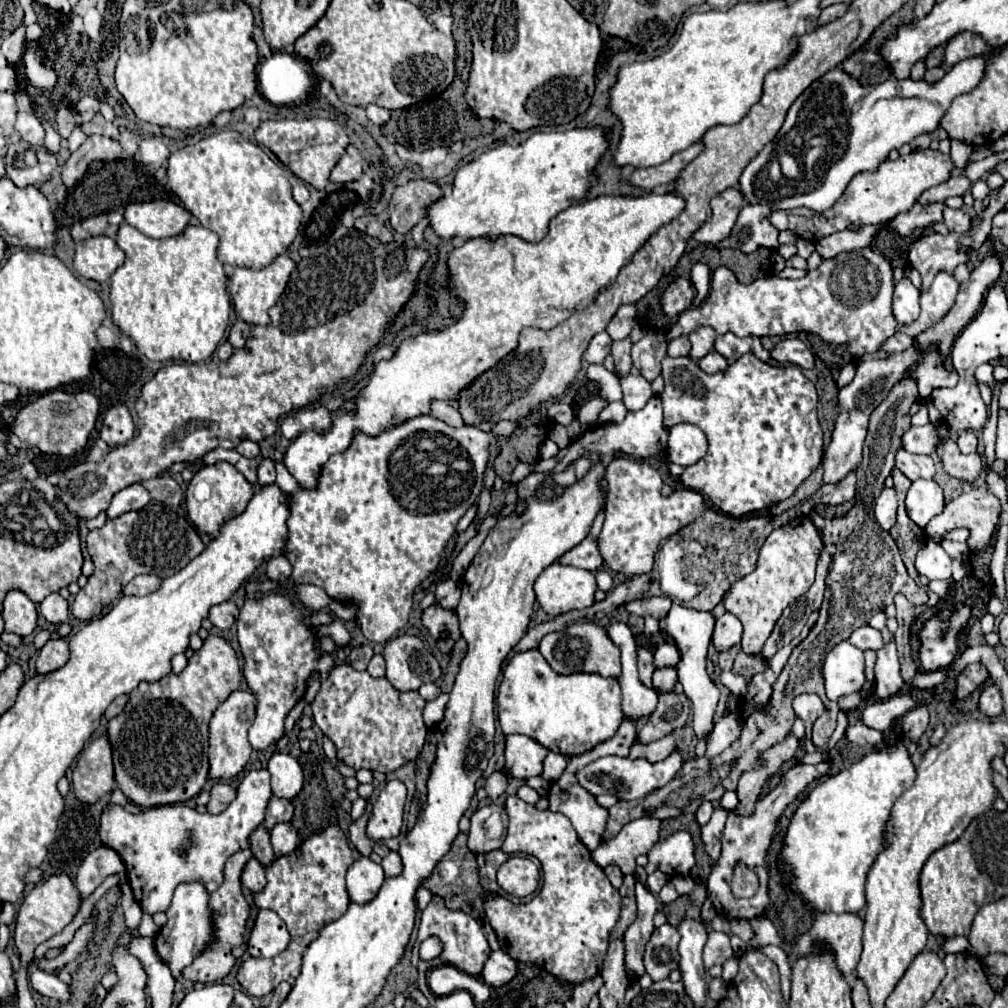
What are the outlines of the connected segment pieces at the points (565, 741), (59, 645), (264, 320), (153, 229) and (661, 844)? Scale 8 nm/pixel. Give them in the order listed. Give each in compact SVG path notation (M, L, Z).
M538 650L514 654L498 692L498 720L504 734L526 734L562 756L584 754L614 736L622 724L622 692L616 678L576 672L558 674Z
M64 638L58 640L48 640L40 652L38 652L38 660L36 660L36 672L38 674L48 674L54 672L58 668L62 668L68 662L68 644Z
M278 256L270 266L262 270L250 270L250 268L234 268L234 276L230 278L230 294L234 302L234 310L240 320L244 320L250 326L266 326L270 324L268 310L278 302L280 294L284 292L290 274L294 270L294 262L288 256Z
M152 200L144 204L128 204L124 218L150 238L168 238L180 234L188 222L190 212L182 204L170 200Z
M676 832L666 840L658 840L648 852L648 858L648 874L660 870L666 876L686 876L694 866L694 844L690 834Z

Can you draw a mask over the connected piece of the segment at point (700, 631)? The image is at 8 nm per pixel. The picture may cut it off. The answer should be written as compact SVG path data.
M672 604L666 618L660 620L660 630L666 632L676 642L676 648L680 650L680 662L676 664L678 678L680 678L680 684L684 686L686 696L692 700L692 714L694 714L692 726L694 726L696 740L704 740L714 728L712 704L718 704L718 698L720 698L720 690L716 688L716 684L710 680L706 672L706 654L708 654L712 630L714 630L714 616L712 612L698 612L698 610L684 608L680 604Z

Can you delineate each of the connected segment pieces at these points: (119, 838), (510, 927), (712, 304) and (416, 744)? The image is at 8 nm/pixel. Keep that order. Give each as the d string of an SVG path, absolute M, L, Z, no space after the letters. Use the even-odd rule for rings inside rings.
M252 770L246 774L246 778L238 786L236 800L220 814L200 814L194 808L188 808L184 804L168 804L158 808L145 809L140 814L130 814L122 806L106 806L102 810L102 822L100 822L100 840L104 846L116 850L126 866L126 878L132 886L134 900L140 904L144 912L154 916L156 912L166 912L172 894L178 884L182 882L200 882L204 884L206 892L214 892L224 882L224 862L238 850L244 850L250 846L250 834L262 824L264 812L268 806L268 800L272 796L270 790L270 772L268 770Z
M508 796L504 802L504 810L508 814L508 832L502 844L502 852L506 854L532 854L540 860L543 875L543 886L526 904L510 902L508 898L494 896L486 900L486 916L502 944L502 948L516 960L542 966L546 972L554 974L558 980L566 984L580 984L588 978L594 978L602 970L602 960L608 950L608 940L614 924L620 916L620 894L610 884L604 870L592 860L590 850L580 842L574 832L570 820L552 810L536 810L532 804L522 802L518 796Z
M860 248L842 252L824 260L816 270L808 270L798 280L782 280L776 276L754 280L752 284L740 284L732 270L720 266L712 272L710 292L700 306L688 308L676 320L666 334L666 340L694 332L700 326L710 326L716 334L732 332L736 336L784 336L800 332L814 332L828 344L848 344L850 354L856 358L866 352L876 352L892 334L908 332L918 336L932 324L942 320L954 306L958 282L952 274L940 272L930 290L920 296L920 318L910 328L898 328L890 312L892 304L892 266L872 248ZM832 288L840 288L840 300Z
M348 664L330 670L328 678L322 680L322 688L310 706L314 712L314 722L334 742L338 760L354 770L368 768L386 774L394 772L400 766L416 760L428 734L428 728L422 720L422 710L426 702L418 696L418 692L398 692L386 678L372 678L368 672L358 672Z

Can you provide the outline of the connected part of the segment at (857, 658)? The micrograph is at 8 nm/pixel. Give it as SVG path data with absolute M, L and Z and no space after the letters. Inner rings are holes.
M848 640L838 644L826 656L822 674L826 680L826 696L832 702L846 694L860 692L866 682L862 650L854 648Z

